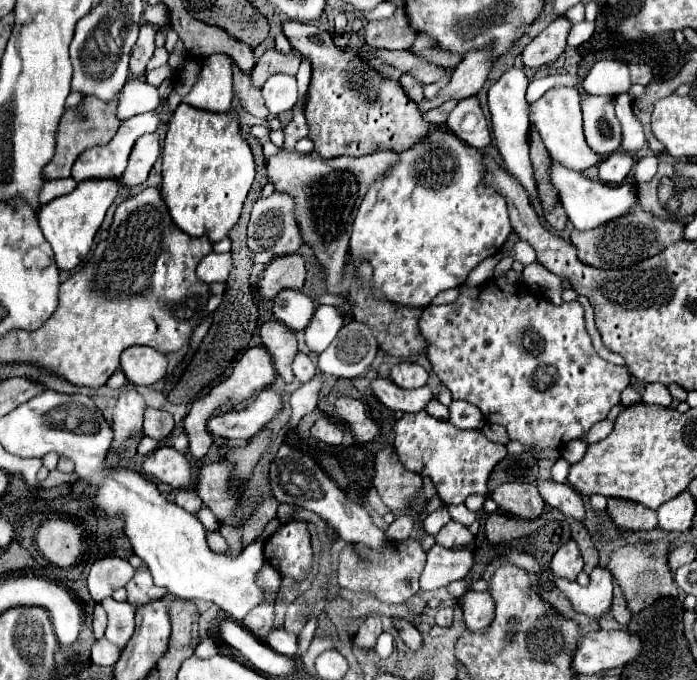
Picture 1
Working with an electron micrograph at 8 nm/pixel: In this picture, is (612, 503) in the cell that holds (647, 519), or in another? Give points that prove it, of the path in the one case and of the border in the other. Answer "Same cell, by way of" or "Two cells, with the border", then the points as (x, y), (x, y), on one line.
Same cell, by way of (630, 514)

